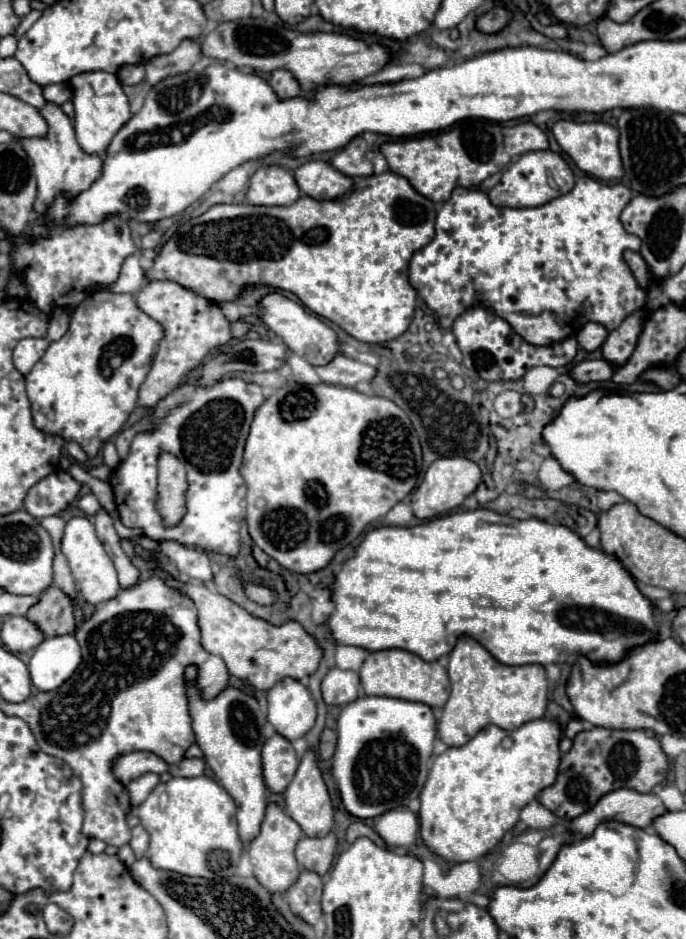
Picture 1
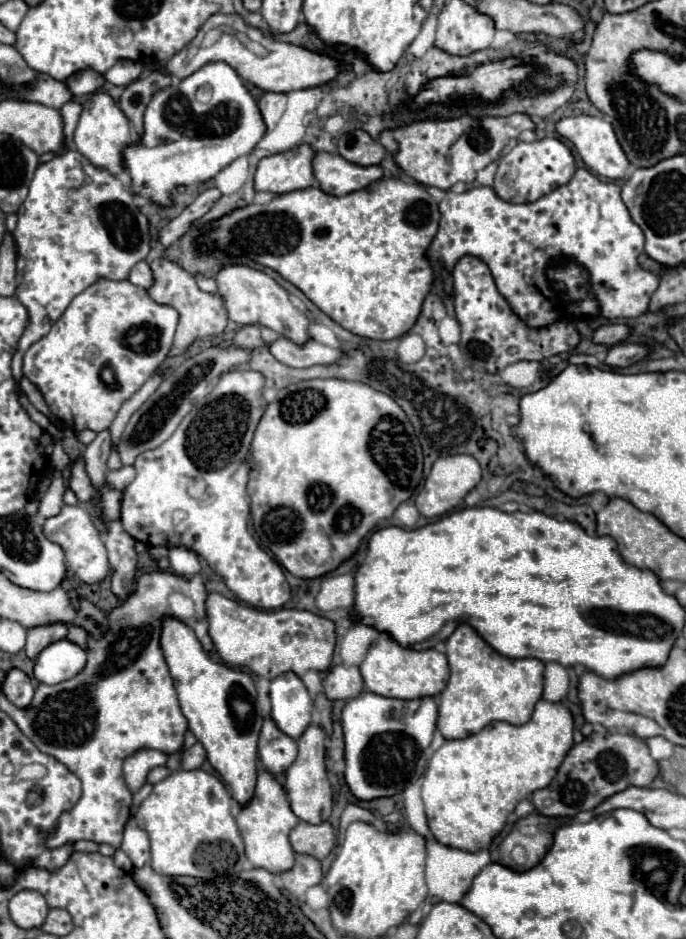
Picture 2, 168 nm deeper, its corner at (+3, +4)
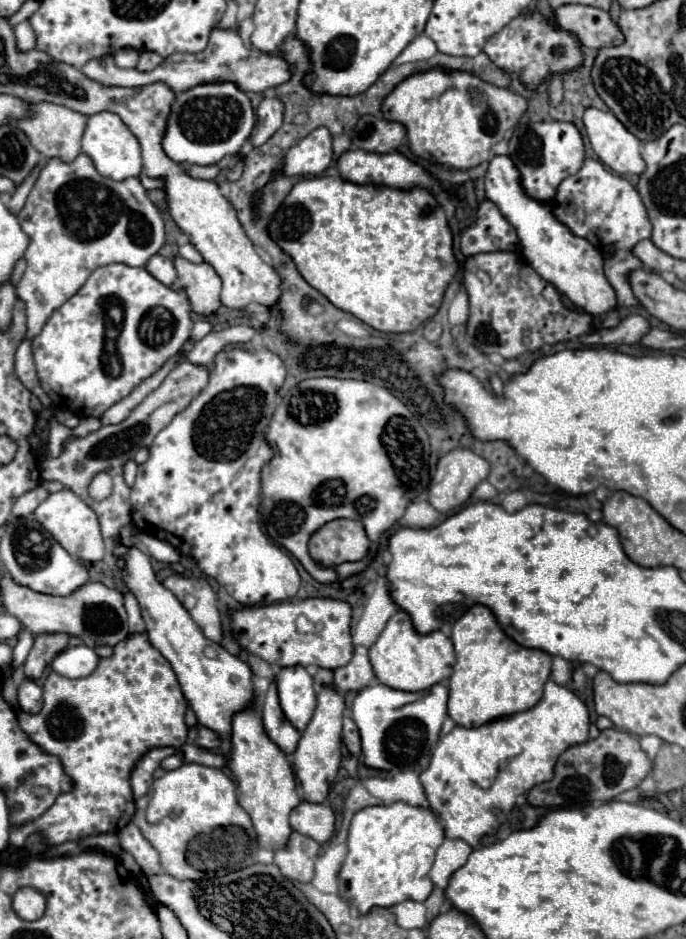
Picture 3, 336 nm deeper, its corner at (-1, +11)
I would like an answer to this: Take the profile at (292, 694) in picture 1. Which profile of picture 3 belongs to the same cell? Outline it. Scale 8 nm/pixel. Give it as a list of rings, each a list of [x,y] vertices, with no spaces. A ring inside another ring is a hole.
[[[302,665],[284,667],[276,675],[276,687],[286,719],[298,731],[302,731],[316,709],[316,691],[312,677]]]

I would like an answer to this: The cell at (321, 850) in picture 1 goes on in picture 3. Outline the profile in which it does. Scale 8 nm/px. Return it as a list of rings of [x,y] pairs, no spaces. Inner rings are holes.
[[[302,801],[290,813],[290,825],[294,831],[302,835],[310,835],[310,839],[318,843],[326,843],[334,835],[334,811],[328,805],[316,805]]]

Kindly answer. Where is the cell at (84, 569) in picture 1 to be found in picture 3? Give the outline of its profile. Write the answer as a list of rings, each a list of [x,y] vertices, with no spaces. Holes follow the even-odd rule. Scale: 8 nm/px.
[[[64,489],[64,491],[58,491],[58,493],[50,493],[48,499],[44,503],[40,503],[40,507],[34,511],[34,517],[42,523],[42,527],[46,531],[50,531],[50,535],[54,535],[54,539],[74,559],[88,561],[88,563],[96,563],[96,561],[104,559],[106,547],[104,547],[104,539],[102,539],[102,533],[100,533],[100,527],[98,527],[98,517],[70,489]]]

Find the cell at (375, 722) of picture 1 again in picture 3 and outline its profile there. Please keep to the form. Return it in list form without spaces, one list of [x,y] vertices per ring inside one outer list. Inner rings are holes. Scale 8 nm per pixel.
[[[382,683],[364,687],[352,703],[352,719],[360,731],[364,765],[380,771],[392,771],[394,767],[400,771],[418,769],[438,741],[446,717],[444,699],[448,699],[448,689],[442,683],[418,693],[396,691]]]

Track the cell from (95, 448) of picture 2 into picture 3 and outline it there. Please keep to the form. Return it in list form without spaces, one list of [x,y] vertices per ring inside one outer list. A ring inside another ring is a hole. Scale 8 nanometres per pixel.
[[[174,355],[172,359],[168,359],[160,371],[156,371],[152,377],[148,377],[146,381],[142,381],[126,399],[114,403],[114,405],[102,415],[102,419],[100,419],[102,425],[118,425],[118,423],[122,423],[122,421],[130,415],[130,411],[132,411],[150,391],[154,391],[154,389],[162,383],[162,379],[168,375],[168,371],[170,371],[176,363],[180,363],[180,355]]]

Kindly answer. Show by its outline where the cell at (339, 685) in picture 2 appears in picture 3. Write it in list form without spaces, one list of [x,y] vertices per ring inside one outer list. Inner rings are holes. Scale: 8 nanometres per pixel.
[[[354,647],[350,663],[334,669],[334,687],[342,693],[360,691],[368,687],[372,681],[374,681],[374,673],[366,647]]]

